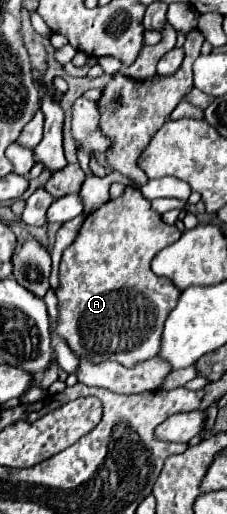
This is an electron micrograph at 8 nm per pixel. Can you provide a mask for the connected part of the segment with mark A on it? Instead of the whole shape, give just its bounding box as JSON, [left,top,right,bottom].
[57,186,181,366]

